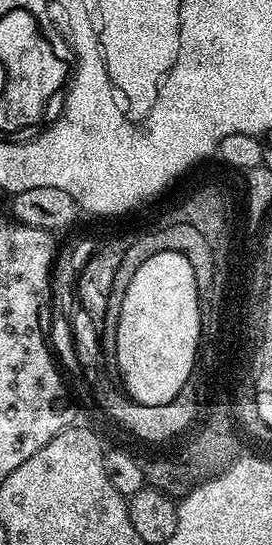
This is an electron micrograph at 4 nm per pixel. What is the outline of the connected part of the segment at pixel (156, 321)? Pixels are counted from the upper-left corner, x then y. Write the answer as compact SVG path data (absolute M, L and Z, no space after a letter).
M160 250L152 253L149 258L141 264L137 271L134 272L133 279L126 288L125 298L122 300L122 310L120 319L116 328L116 348L117 354L114 357L114 364L120 369L120 374L124 377L123 389L133 401L144 399L144 402L164 402L164 399L171 398L176 393L176 387L180 386L180 382L184 381L184 377L188 374L188 367L192 361L192 349L196 342L196 301L195 290L193 289L192 270L188 267L188 262L184 258L177 257L177 251Z

